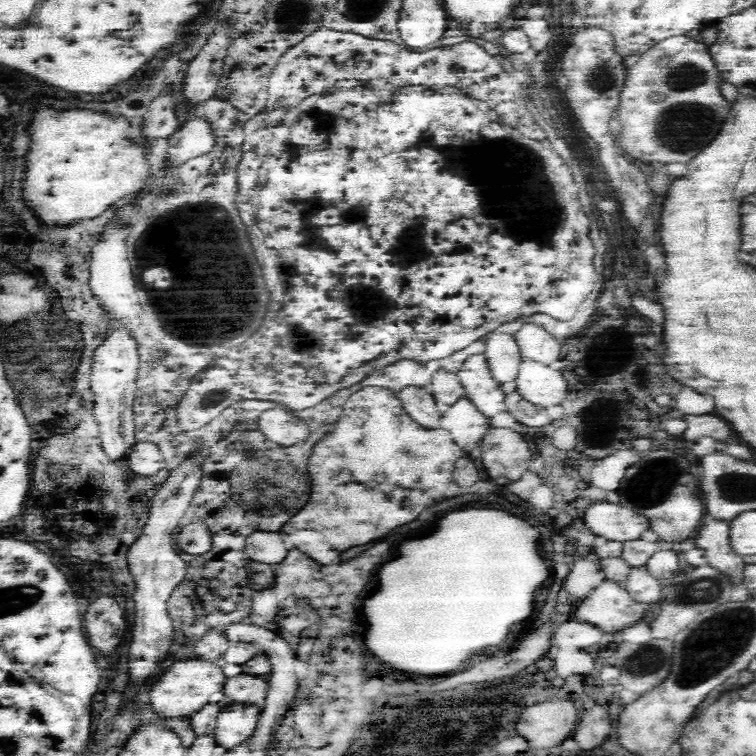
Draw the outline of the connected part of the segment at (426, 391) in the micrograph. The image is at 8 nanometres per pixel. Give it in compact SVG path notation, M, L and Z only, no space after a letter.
M406 386L398 392L400 402L404 404L406 412L426 428L438 428L442 420L442 406L438 406L430 386Z

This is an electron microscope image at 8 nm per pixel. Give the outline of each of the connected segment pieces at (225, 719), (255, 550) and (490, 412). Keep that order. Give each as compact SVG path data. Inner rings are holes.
M234 702L226 704L224 710L218 714L218 724L214 736L218 746L234 748L240 742L248 740L256 728L260 710L252 702Z
M252 532L246 540L246 554L248 558L262 562L262 564L274 564L274 562L282 562L282 558L286 558L286 548L284 548L284 540L282 536L278 536L276 532Z
M472 354L458 370L458 376L466 396L474 400L484 416L494 418L506 410L506 394L502 392L502 384L494 378L486 354Z

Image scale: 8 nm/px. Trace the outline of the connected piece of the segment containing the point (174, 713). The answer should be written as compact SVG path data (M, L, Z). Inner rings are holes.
M196 658L176 662L166 672L162 672L152 684L150 684L150 706L152 712L158 716L158 720L166 718L192 718L194 712L202 710L206 704L210 704L210 696L214 692L222 692L226 688L228 678L222 674L218 660L216 662L200 662Z

